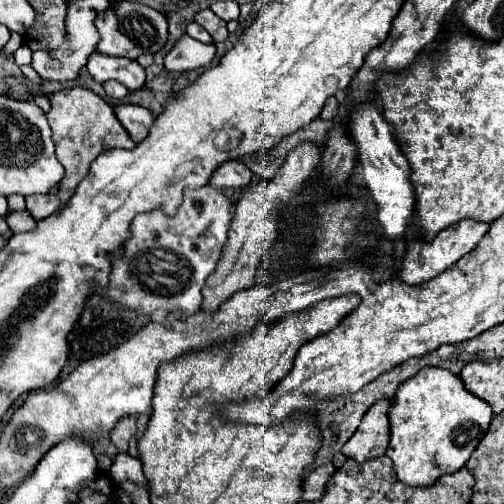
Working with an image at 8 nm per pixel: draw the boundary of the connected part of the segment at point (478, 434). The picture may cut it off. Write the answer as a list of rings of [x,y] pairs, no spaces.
[[[423,367],[399,389],[389,411],[391,441],[387,457],[391,457],[403,483],[429,487],[441,475],[455,473],[467,463],[489,429],[493,411],[485,399],[467,391],[463,381],[443,367]]]

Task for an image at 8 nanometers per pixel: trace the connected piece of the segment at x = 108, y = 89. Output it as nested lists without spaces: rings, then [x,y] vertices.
[[[107,81],[107,83],[103,85],[103,89],[105,89],[105,93],[107,93],[109,97],[113,97],[113,99],[123,99],[123,97],[129,95],[129,89],[127,89],[125,85],[121,85],[119,81]]]

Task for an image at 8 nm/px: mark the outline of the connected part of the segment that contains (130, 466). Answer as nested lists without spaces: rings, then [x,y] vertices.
[[[125,453],[117,455],[117,459],[113,461],[113,465],[109,469],[109,477],[117,485],[121,485],[123,481],[131,481],[135,485],[141,485],[141,487],[149,489],[147,477],[143,473],[143,463],[135,457],[131,457],[131,455],[125,455]]]

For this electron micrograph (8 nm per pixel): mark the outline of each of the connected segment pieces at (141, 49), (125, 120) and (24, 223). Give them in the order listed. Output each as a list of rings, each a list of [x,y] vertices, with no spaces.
[[[131,1],[111,3],[109,9],[103,13],[103,19],[95,19],[95,27],[97,27],[99,37],[101,37],[95,51],[103,53],[103,55],[137,59],[143,53],[157,53],[167,43],[167,19],[165,19],[165,15],[153,7],[131,3]]]
[[[121,103],[115,107],[115,115],[135,143],[141,143],[149,135],[149,129],[155,121],[155,115],[149,109],[139,107],[139,105]]]
[[[21,211],[21,213],[9,213],[7,215],[7,223],[15,233],[25,233],[31,231],[33,227],[37,227],[37,221],[31,217],[31,213]]]

